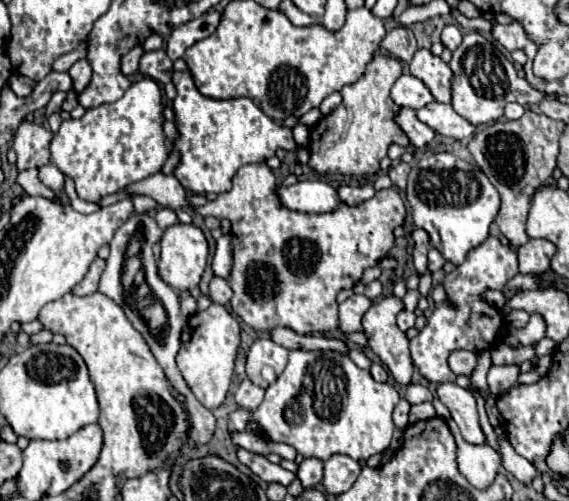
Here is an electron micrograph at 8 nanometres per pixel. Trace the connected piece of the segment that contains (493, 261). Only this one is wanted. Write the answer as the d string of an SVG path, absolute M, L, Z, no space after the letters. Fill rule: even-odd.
M489 236L485 242L475 246L463 264L459 264L451 274L445 276L445 290L447 290L447 302L443 306L437 306L433 314L427 320L427 326L415 336L411 344L411 360L413 366L419 370L423 378L429 382L455 382L455 376L451 368L447 366L447 356L453 350L471 350L471 352L481 352L493 346L497 340L499 328L505 326L505 320L497 308L487 304L481 298L481 292L491 288L491 290L501 290L507 280L511 280L517 274L517 254L511 246L503 246L499 238ZM449 302L457 304L457 308L451 308Z

